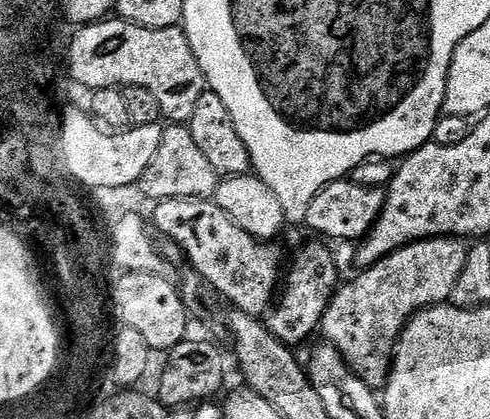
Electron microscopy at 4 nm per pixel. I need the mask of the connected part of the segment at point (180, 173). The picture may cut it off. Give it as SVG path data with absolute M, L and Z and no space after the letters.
M169 125L162 130L159 147L141 175L139 190L149 201L162 199L203 199L216 191L219 176L191 138L188 126Z

